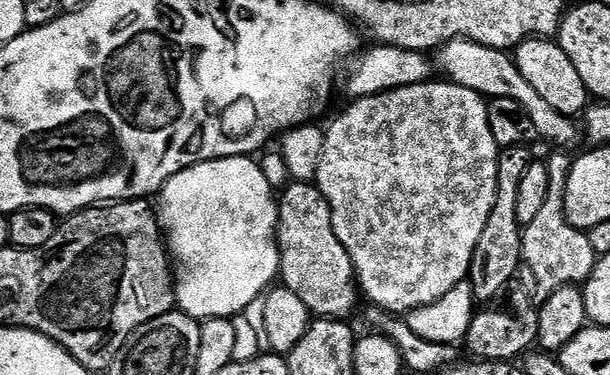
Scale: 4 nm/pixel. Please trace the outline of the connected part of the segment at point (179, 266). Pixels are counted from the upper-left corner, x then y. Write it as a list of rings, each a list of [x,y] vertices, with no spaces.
[[[238,155],[232,159],[210,159],[204,163],[193,165],[173,176],[158,192],[158,199],[159,225],[162,234],[165,236],[165,246],[173,260],[175,302],[178,310],[182,311],[184,315],[191,315],[200,321],[204,319],[231,319],[232,317],[242,316],[249,303],[262,296],[276,282],[279,275],[279,240],[277,238],[279,205],[276,192],[269,185],[269,181],[265,181],[265,173],[261,173],[258,162],[254,158]]]

